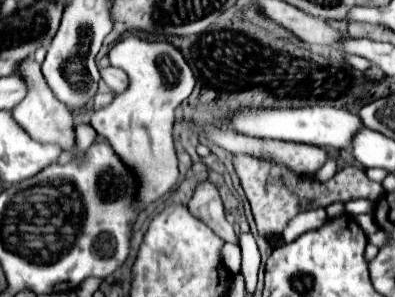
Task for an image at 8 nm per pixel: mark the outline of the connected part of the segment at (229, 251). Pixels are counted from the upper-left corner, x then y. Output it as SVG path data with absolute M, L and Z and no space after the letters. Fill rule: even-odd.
M226 243L226 245L222 247L222 251L220 251L220 257L222 257L224 267L226 267L230 273L238 273L238 271L240 271L240 247Z

